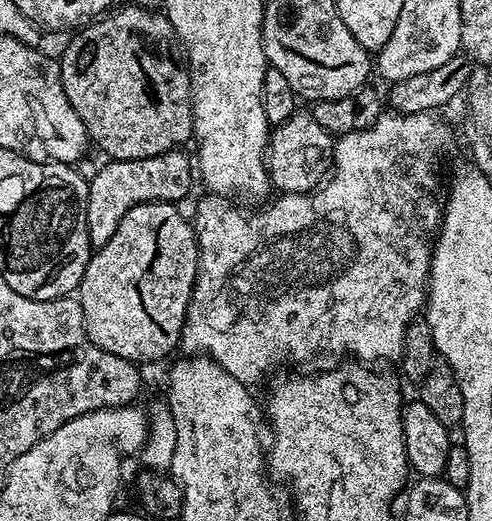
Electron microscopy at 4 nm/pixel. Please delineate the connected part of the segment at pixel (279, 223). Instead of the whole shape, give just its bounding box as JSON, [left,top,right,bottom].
[185,111,450,387]

